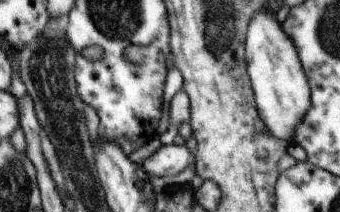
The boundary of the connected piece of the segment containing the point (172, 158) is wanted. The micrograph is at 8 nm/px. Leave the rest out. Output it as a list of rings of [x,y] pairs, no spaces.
[[[185,145],[162,146],[156,153],[147,157],[142,164],[148,175],[165,177],[181,173],[190,163],[195,163],[194,153]]]

